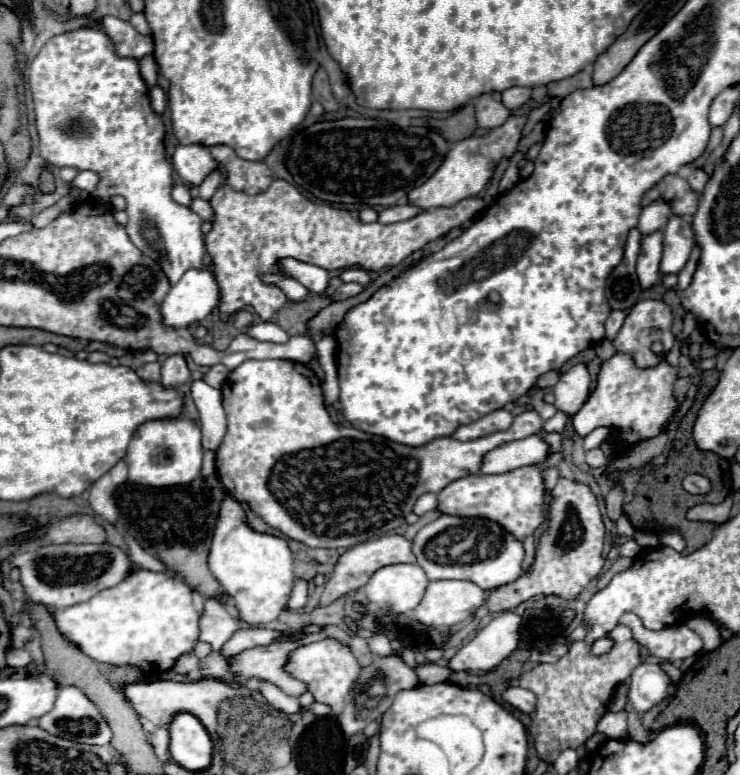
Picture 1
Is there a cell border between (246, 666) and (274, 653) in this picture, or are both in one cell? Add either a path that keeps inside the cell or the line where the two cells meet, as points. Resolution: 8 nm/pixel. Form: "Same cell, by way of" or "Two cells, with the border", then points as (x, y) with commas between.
Same cell, by way of (261, 666)

